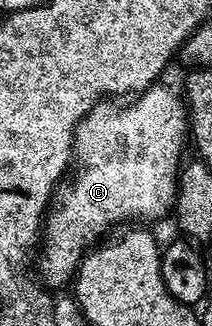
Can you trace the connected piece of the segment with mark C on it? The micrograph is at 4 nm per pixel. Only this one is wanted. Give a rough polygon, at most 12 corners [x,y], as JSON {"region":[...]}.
{"region":[[160,87],[80,120],[38,272],[71,285],[117,226],[173,211],[190,140]]}

